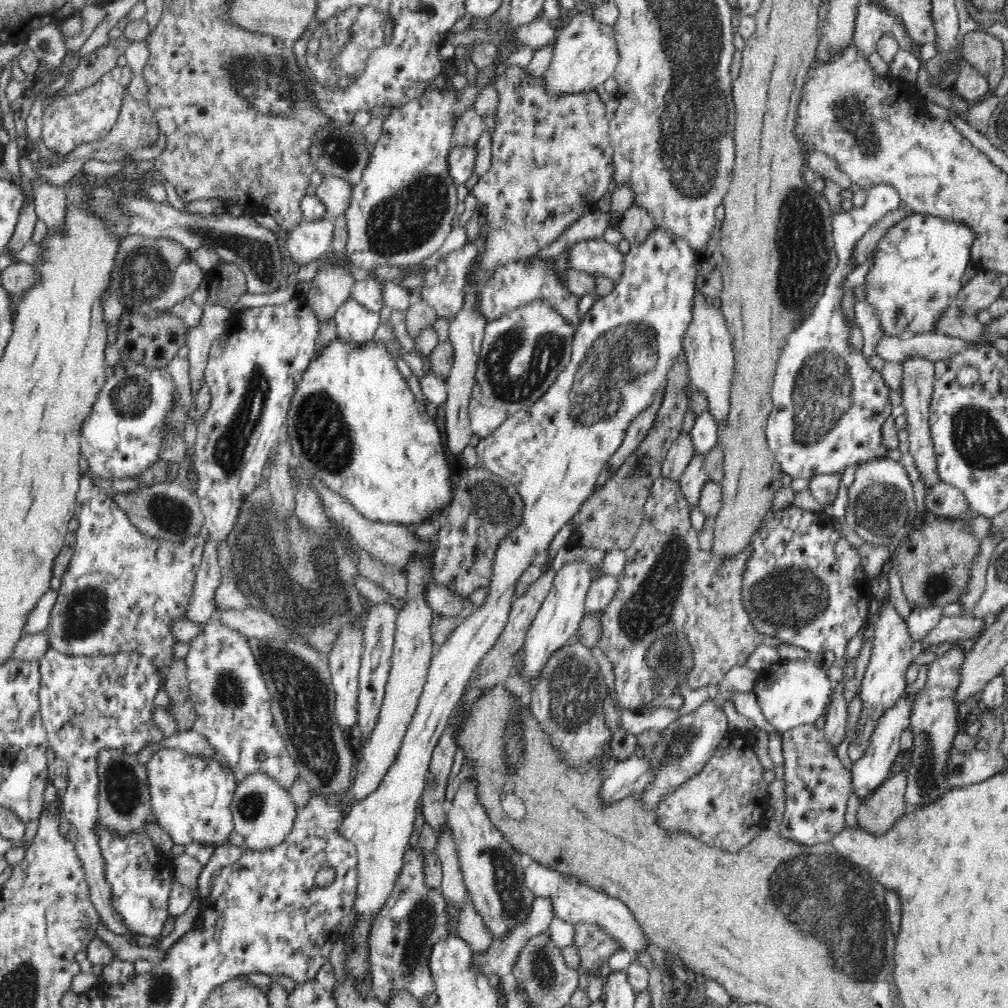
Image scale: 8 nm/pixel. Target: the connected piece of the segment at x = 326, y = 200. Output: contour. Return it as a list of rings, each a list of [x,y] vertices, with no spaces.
[[[328,175],[322,178],[322,182],[316,186],[316,196],[325,204],[327,218],[337,218],[344,215],[349,206],[351,190],[348,181],[342,179],[342,176]]]

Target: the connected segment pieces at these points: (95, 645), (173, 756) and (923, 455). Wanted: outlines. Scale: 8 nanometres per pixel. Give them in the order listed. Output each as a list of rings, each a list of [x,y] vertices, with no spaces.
[[[90,474],[81,475],[79,479],[79,492],[77,493],[75,502],[75,516],[79,520],[80,525],[77,531],[75,531],[76,543],[72,545],[74,554],[72,554],[72,560],[70,560],[64,576],[60,577],[58,598],[56,598],[56,604],[52,606],[50,622],[45,630],[46,635],[48,635],[48,641],[50,641],[50,648],[62,654],[84,657],[106,656],[134,651],[134,653],[140,653],[140,655],[152,659],[152,662],[157,667],[169,667],[174,661],[174,644],[177,642],[174,633],[172,633],[172,629],[170,629],[170,624],[174,620],[178,620],[178,618],[186,619],[188,604],[190,604],[190,598],[192,598],[192,590],[195,585],[197,570],[200,568],[203,548],[206,546],[207,538],[204,533],[201,533],[198,537],[190,538],[188,542],[172,543],[170,541],[164,541],[164,539],[148,537],[148,534],[142,534],[132,524],[126,512],[116,505],[114,499],[109,497],[102,488],[94,484]]]
[[[174,749],[156,752],[145,766],[156,824],[172,837],[174,844],[201,842],[216,848],[228,843],[234,832],[231,802],[238,784],[230,767],[225,768],[214,757],[203,761],[202,757]]]
[[[906,357],[903,360],[903,381],[901,384],[902,407],[906,409],[909,452],[914,457],[920,477],[925,482],[925,489],[942,481],[936,474],[936,457],[933,449],[931,432],[929,429],[929,408],[933,396],[935,381],[935,363],[922,357]]]

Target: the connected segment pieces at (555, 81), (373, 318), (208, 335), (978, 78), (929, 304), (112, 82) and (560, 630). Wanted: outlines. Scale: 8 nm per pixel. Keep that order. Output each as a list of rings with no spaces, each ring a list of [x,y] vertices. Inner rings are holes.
[[[579,10],[571,13],[568,25],[558,32],[553,54],[552,64],[542,76],[545,91],[553,96],[594,91],[613,77],[620,58],[613,28],[594,21],[591,12]]]
[[[350,297],[338,308],[334,320],[337,337],[355,345],[373,341],[382,322],[379,313],[369,312]]]
[[[206,303],[202,310],[202,320],[196,328],[188,332],[190,378],[192,379],[193,398],[200,390],[209,357],[210,346],[225,332],[231,310]]]
[[[964,57],[955,65],[960,67],[954,86],[958,96],[970,103],[978,102],[985,96],[989,96],[990,86],[988,81],[978,69],[974,69]]]
[[[911,213],[904,220],[888,228],[882,240],[872,252],[874,260],[866,275],[866,302],[880,316],[883,332],[888,337],[918,336],[932,333],[934,324],[946,312],[946,308],[955,305],[956,296],[963,286],[964,272],[971,264],[971,252],[974,244],[974,231],[966,223],[944,221],[940,217]]]
[[[116,65],[112,71],[103,74],[94,84],[84,87],[78,93],[59,97],[44,107],[42,136],[47,148],[61,157],[70,154],[82,143],[94,143],[110,134],[118,122],[124,92],[129,88],[130,82],[132,82],[131,69],[127,65],[123,68]]]
[[[574,561],[559,569],[552,582],[548,596],[544,598],[532,624],[528,629],[523,644],[523,663],[521,664],[521,677],[531,678],[538,676],[544,664],[560,646],[571,641],[579,629],[582,617],[585,615],[585,598],[592,582],[589,575],[591,566],[584,561]]]

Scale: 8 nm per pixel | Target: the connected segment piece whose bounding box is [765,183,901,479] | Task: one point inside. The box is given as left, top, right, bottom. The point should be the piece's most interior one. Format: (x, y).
(829, 404)

